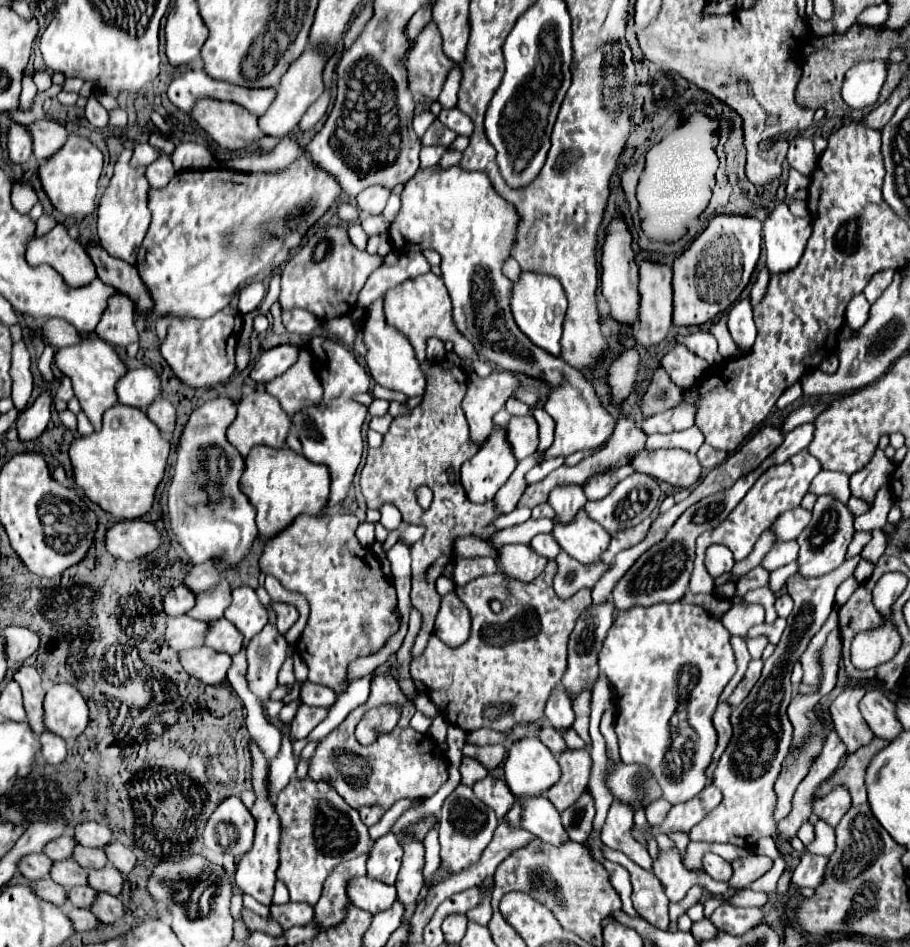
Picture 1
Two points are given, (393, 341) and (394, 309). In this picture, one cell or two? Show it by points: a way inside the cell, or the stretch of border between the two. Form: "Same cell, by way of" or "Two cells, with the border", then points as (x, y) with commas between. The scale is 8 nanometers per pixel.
Two cells, with the border (382, 297), (386, 323), (407, 337), (407, 340), (410, 341), (411, 346), (414, 348), (416, 359), (421, 365)

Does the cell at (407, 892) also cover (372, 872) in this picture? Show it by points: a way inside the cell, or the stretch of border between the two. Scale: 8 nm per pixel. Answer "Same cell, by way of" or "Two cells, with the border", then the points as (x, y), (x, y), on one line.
Two cells, with the border (395, 885), (400, 867), (402, 866), (402, 857), (404, 854), (403, 847), (400, 845), (399, 840)

